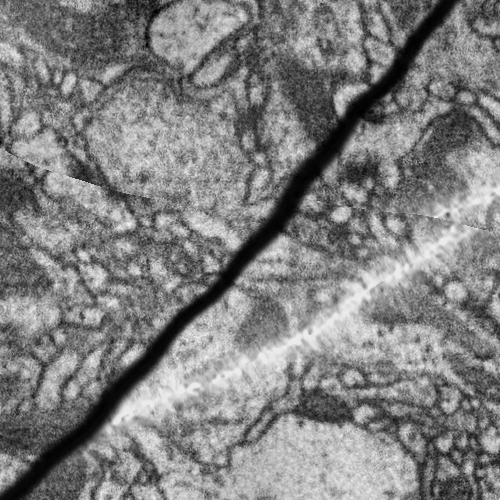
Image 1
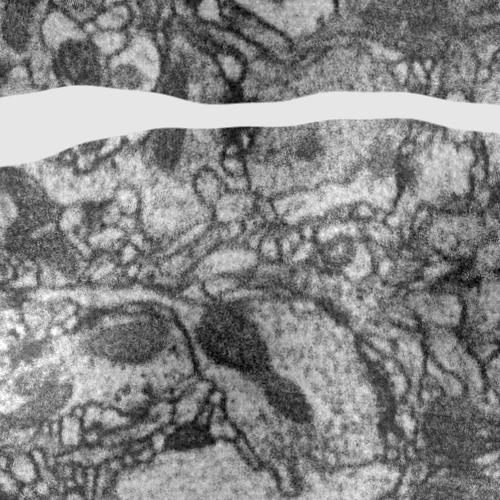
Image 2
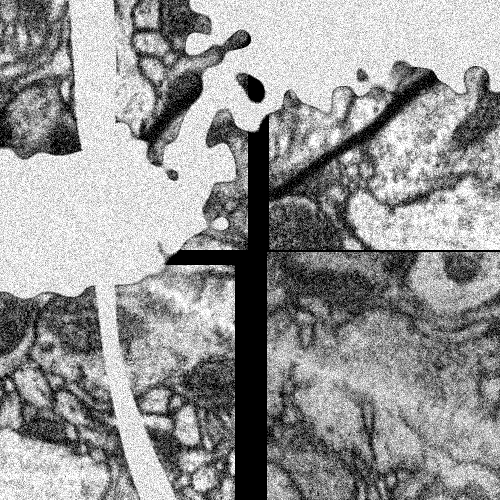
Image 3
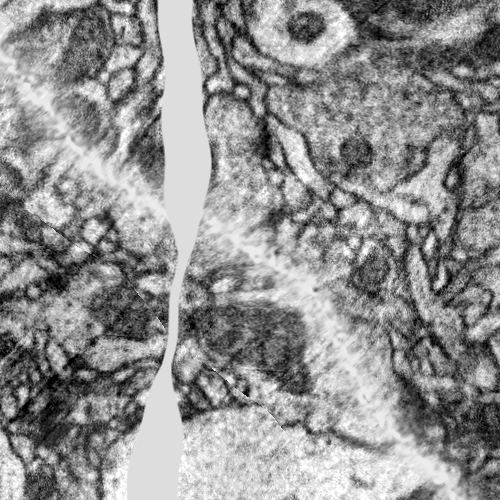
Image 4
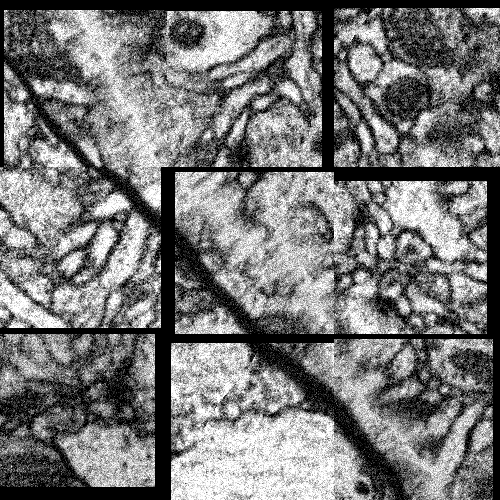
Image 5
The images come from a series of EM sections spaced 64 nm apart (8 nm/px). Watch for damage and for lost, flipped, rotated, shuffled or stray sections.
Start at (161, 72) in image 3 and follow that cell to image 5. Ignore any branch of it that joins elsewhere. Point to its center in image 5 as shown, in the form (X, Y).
(365, 66)

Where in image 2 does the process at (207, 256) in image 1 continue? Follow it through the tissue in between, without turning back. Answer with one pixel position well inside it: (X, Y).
(304, 251)

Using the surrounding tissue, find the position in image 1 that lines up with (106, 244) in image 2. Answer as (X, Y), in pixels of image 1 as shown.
(351, 200)

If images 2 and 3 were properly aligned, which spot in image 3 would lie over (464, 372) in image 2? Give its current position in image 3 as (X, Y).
(307, 127)

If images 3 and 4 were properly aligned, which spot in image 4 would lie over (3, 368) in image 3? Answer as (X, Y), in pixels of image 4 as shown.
(241, 373)

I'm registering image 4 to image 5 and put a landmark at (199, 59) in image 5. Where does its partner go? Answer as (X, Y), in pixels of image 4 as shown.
(292, 52)

